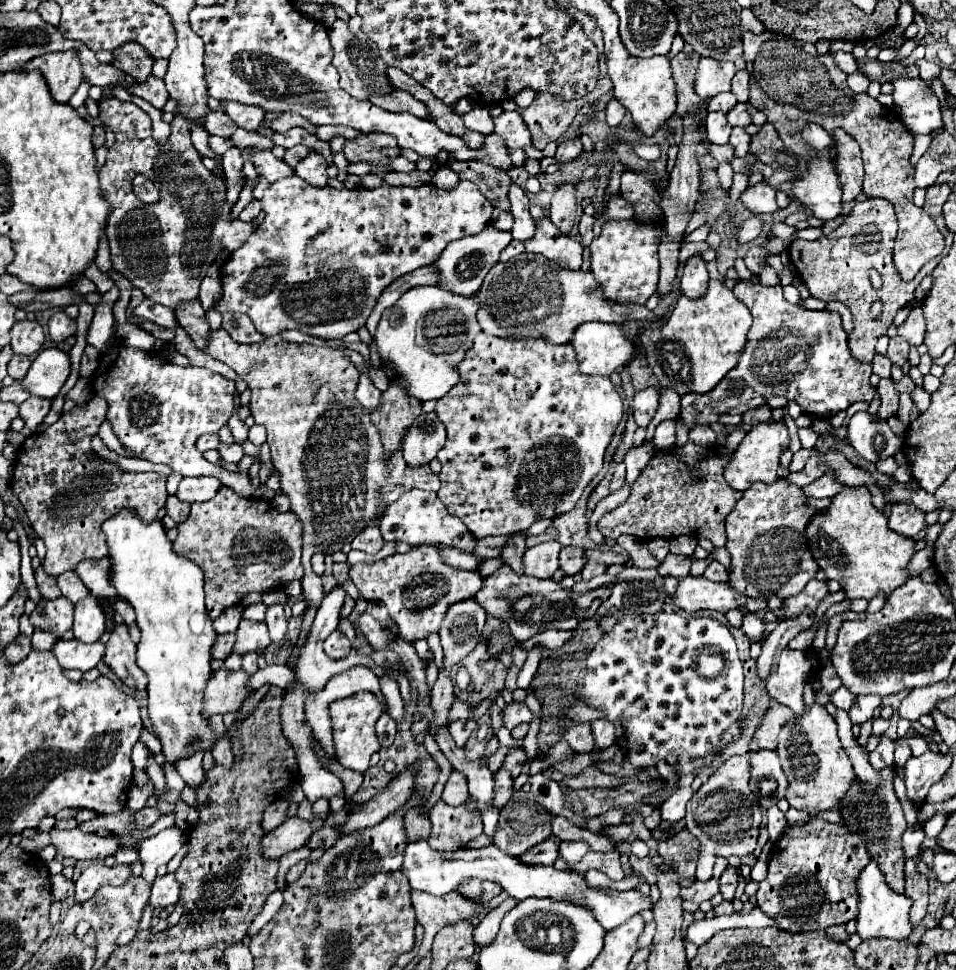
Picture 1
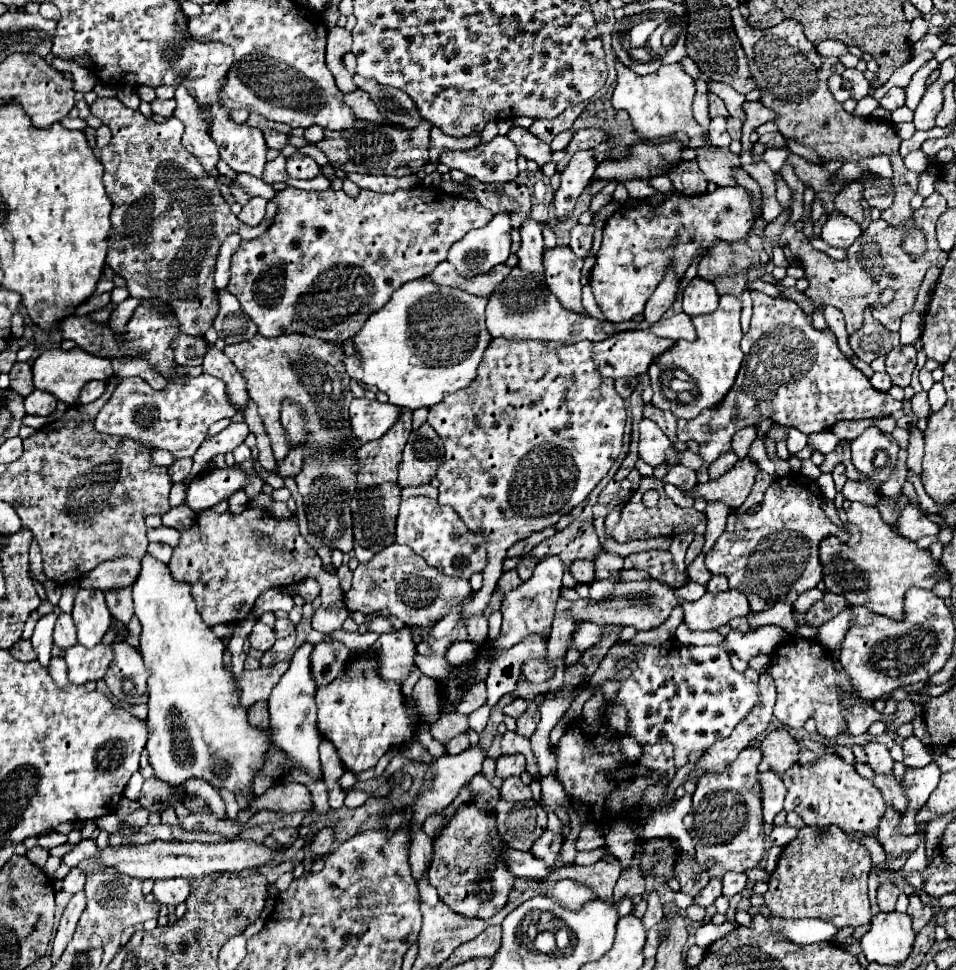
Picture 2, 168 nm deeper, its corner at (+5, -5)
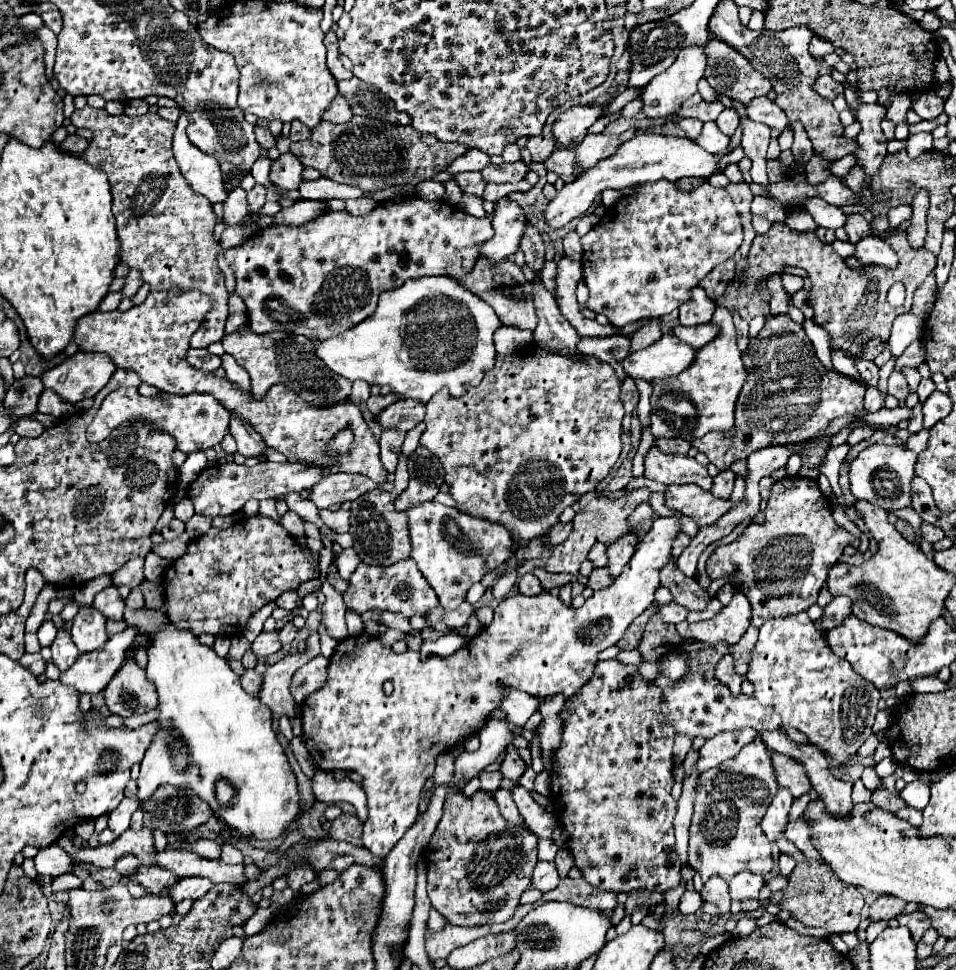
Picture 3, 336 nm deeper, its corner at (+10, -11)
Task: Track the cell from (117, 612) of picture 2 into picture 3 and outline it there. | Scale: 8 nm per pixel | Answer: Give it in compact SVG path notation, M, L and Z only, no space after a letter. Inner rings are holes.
M107 586L105 590L101 590L101 592L95 596L93 606L95 606L95 610L99 610L101 614L105 614L105 618L113 618L113 620L123 618L125 602L123 602L123 598L119 596L119 592L117 592L115 586Z

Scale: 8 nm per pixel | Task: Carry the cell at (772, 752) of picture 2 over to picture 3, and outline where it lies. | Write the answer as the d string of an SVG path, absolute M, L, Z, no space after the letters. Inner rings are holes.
M773 754L773 768L777 774L779 786L787 788L795 798L811 790L811 782L803 774L803 766L799 766L793 758L783 758L783 754Z

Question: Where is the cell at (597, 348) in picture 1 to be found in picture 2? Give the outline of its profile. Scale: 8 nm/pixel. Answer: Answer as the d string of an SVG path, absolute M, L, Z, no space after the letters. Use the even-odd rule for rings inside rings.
M616 332L616 334L610 334L608 338L600 340L600 342L592 342L592 360L594 364L598 366L598 372L602 378L612 378L612 380L618 380L618 378L626 378L626 376L638 376L642 372L648 370L648 366L652 364L652 358L660 352L664 352L664 348L670 348L674 342L672 340L666 340L666 338L658 338L658 336L652 336L648 332Z

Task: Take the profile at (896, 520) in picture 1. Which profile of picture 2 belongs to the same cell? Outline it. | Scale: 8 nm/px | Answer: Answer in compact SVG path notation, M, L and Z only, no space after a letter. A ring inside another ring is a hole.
M908 502L906 508L898 516L896 530L900 536L916 542L922 536L936 536L938 524L934 520L930 520L928 516L924 516L914 502Z

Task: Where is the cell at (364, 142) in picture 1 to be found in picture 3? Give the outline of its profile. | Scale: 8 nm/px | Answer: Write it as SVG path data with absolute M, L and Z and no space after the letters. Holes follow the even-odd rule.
M353 116L345 124L319 122L319 126L311 128L307 140L291 142L291 154L295 154L303 166L319 170L323 178L369 192L403 184L417 186L447 170L447 166L467 150L467 146L457 142L445 144L427 134L423 136L413 126L397 126L367 116Z

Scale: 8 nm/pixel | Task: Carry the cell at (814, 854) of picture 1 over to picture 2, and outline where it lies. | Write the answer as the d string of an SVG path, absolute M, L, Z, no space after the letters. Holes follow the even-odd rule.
M806 826L798 832L798 836L790 844L784 846L778 866L770 874L768 892L764 894L764 904L768 906L772 916L780 918L818 918L824 922L832 922L836 928L844 926L856 928L868 924L868 920L872 918L868 904L868 888L866 888L866 878L870 868L872 860L868 850L862 844L850 840L844 832L840 832L840 828L828 826L822 832L818 832L816 828Z

